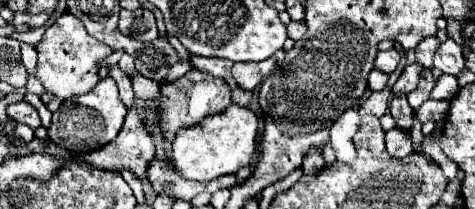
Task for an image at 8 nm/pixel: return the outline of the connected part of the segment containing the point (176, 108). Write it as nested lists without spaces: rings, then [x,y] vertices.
[[[192,69],[188,75],[172,81],[172,83],[160,83],[160,107],[162,113],[158,115],[158,125],[160,125],[160,135],[166,141],[172,141],[176,131],[182,127],[194,127],[198,125],[204,117],[216,115],[224,111],[230,105],[230,89],[224,79],[218,79],[214,75],[208,75],[204,71]]]

